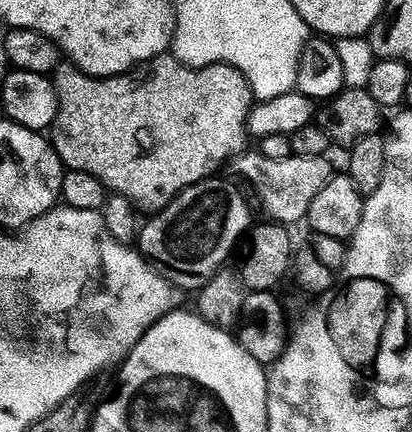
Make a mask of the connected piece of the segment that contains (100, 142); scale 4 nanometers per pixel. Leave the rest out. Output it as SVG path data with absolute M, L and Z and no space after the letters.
M163 53L151 60L143 62L135 71L118 77L91 77L84 73L71 61L61 60L55 73L51 74L52 86L56 89L56 98L60 106L50 126L50 140L54 151L60 157L65 170L77 169L92 175L96 180L104 184L105 190L122 195L130 199L141 214L151 215L157 213L162 207L166 207L186 187L190 187L199 181L207 181L209 177L217 172L216 169L223 161L231 162L233 159L245 152L247 141L250 141L248 132L248 116L254 104L254 96L250 83L244 78L244 73L238 71L233 65L204 65L200 69L194 68L178 60L170 53Z

